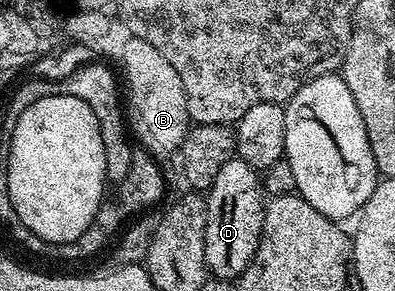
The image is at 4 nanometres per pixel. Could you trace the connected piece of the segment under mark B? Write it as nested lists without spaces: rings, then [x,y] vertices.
[[[131,38],[125,41],[120,60],[124,63],[122,84],[126,89],[126,120],[131,135],[138,141],[139,147],[154,157],[179,153],[190,127],[182,78],[178,78],[178,70],[174,70],[174,66],[170,66],[170,62],[166,62],[166,58],[150,46],[150,42]]]

